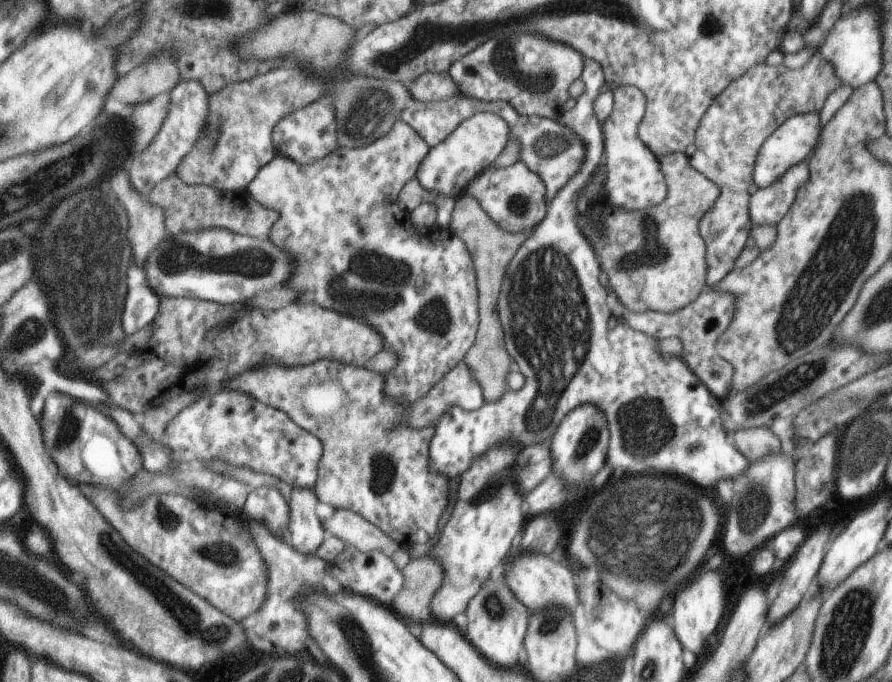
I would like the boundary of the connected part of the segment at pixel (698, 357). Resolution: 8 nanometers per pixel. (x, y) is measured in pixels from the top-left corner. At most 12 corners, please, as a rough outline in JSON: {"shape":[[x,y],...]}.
{"shape":[[707,288],[676,312],[624,309],[624,322],[658,340],[680,338],[681,358],[725,399],[734,366],[717,341],[734,296]]}

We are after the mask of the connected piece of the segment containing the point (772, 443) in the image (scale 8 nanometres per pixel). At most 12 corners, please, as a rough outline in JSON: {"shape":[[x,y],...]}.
{"shape":[[766,428],[733,432],[749,462],[782,452],[780,440]]}

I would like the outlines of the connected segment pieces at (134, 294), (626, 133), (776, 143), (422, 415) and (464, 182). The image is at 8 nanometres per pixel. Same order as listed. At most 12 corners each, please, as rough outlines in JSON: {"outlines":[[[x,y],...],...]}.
{"outlines":[[[142,285],[130,288],[128,335],[151,327],[162,297]],[[613,92],[605,120],[605,194],[646,210],[668,196],[638,126],[645,94]],[[795,114],[760,146],[754,184],[768,188],[805,160],[820,114]],[[460,362],[406,414],[412,430],[437,428],[452,408],[485,405],[481,383]],[[477,113],[429,149],[426,190],[457,200],[501,156],[504,118]]]}

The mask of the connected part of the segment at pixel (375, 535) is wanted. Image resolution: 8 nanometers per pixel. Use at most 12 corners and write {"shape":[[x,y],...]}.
{"shape":[[351,510],[323,524],[360,552],[391,557],[398,542]]}

